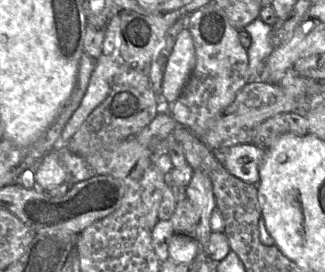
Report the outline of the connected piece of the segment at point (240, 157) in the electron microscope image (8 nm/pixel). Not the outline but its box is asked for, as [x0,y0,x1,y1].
[215,144,265,183]

